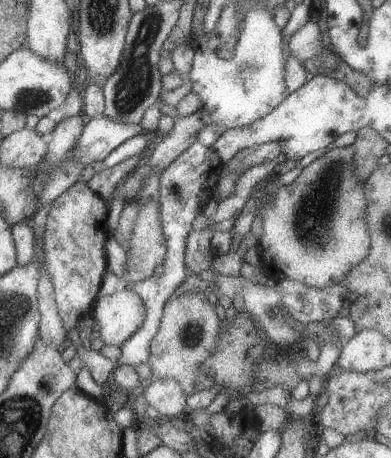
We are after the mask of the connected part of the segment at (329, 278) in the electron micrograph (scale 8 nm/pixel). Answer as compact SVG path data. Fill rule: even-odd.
M345 146L344 148L334 147L330 151L325 151L319 158L305 166L289 185L281 186L277 181L277 177L274 175L267 176L262 181L259 181L259 183L263 185L263 189L261 189L263 195L259 197L259 205L257 205L257 211L255 211L256 216L261 219L263 231L261 241L259 241L259 249L263 256L267 255L267 258L271 259L271 265L275 268L275 271L277 271L277 274L285 275L285 277L287 277L286 279L291 281L303 283L305 287L329 287L333 284L339 284L339 281L342 281L343 277L345 277L345 273L347 273L353 265L361 263L361 261L367 257L370 245L369 232L367 231L367 225L365 225L365 205L367 205L367 201L365 201L365 195L363 195L361 181L355 177L355 171L353 171L355 167L351 164L351 159L351 146Z

